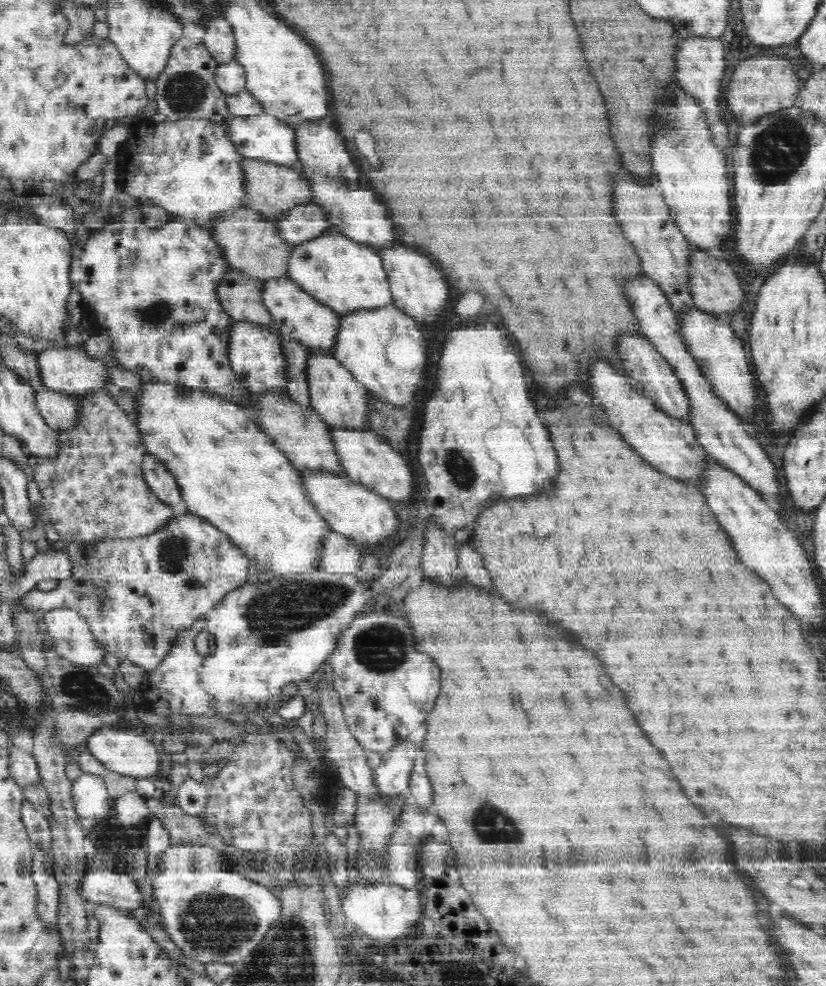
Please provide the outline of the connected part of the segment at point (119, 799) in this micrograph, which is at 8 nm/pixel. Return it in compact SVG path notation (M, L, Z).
M136 790L124 792L114 798L114 810L116 821L126 827L141 827L146 816L150 816L150 807L144 796L140 796Z

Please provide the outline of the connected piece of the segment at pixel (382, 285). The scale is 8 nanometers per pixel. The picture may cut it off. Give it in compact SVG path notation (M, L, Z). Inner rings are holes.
M330 234L298 245L290 262L289 279L298 282L308 294L343 316L394 308L389 275L382 256L376 250L343 235Z

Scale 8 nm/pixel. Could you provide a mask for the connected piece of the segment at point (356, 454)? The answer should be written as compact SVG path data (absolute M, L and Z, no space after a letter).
M332 429L332 433L348 477L390 501L410 502L410 497L416 490L414 472L410 460L406 460L406 457L400 453L400 448L393 447L372 430Z

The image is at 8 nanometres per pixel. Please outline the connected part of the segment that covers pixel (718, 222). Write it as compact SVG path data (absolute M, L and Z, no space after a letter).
M678 90L673 102L674 106L660 110L673 129L653 139L653 166L658 174L656 187L666 199L673 219L691 248L720 255L730 232L736 229L734 204L730 202L733 186L728 178L728 163L722 156L723 151L710 139L702 109L683 90Z

